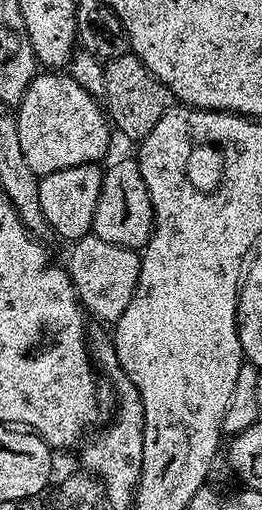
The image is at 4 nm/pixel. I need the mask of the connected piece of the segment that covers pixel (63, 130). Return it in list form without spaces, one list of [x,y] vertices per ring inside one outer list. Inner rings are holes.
[[[39,73],[28,85],[22,102],[16,108],[18,128],[20,129],[20,146],[24,148],[24,157],[28,165],[40,177],[51,175],[60,169],[72,169],[72,165],[98,163],[110,147],[112,124],[99,100],[93,99],[76,81],[66,73]]]

